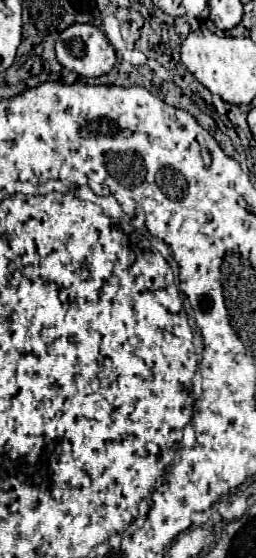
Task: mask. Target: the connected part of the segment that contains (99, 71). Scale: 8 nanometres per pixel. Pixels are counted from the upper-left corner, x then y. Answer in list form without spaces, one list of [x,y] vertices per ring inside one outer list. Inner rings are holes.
[[[75,23],[55,43],[57,61],[77,75],[99,77],[115,65],[115,49],[95,25]]]

